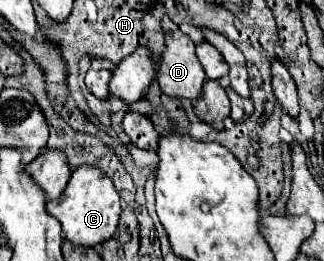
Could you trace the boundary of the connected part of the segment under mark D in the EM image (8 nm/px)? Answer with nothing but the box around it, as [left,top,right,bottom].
[156,17,206,101]

